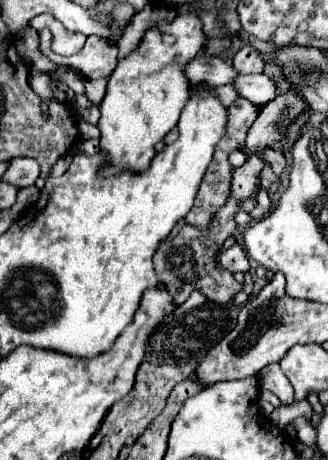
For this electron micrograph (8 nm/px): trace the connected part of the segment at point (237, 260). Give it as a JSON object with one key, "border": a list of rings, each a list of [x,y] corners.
{"border":[[[235,243],[233,247],[229,247],[225,253],[221,253],[217,257],[217,265],[231,271],[231,273],[237,273],[237,271],[243,271],[247,273],[249,271],[249,261],[247,261],[247,255],[243,251],[243,247],[239,243]]]}

